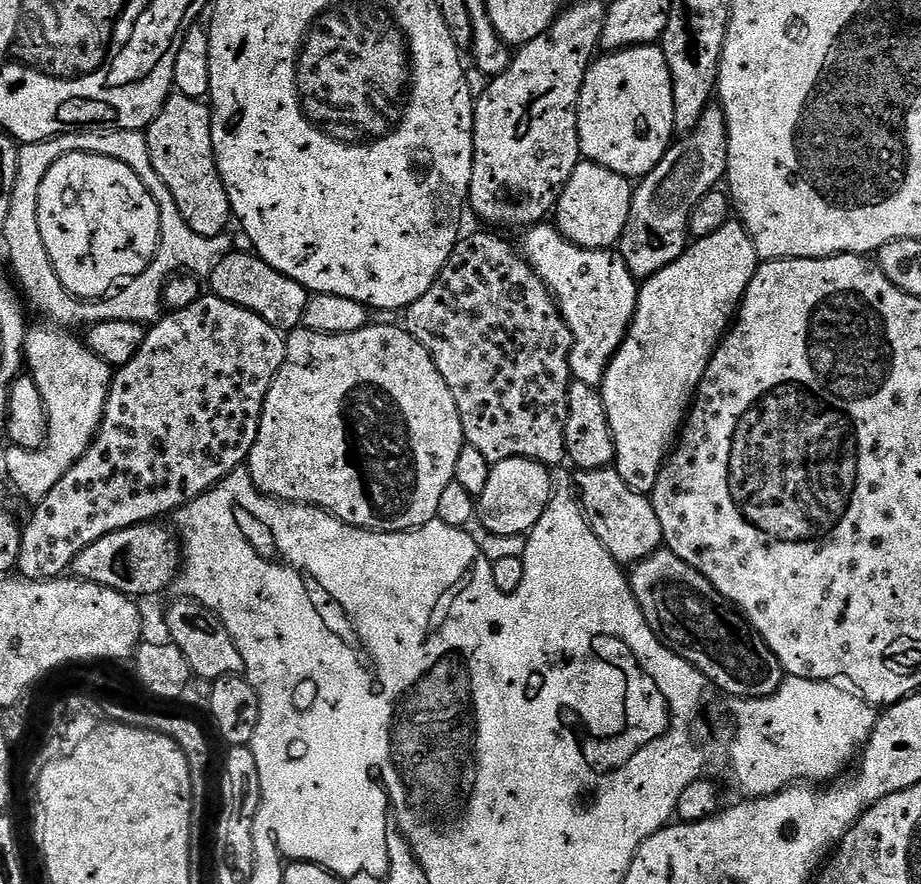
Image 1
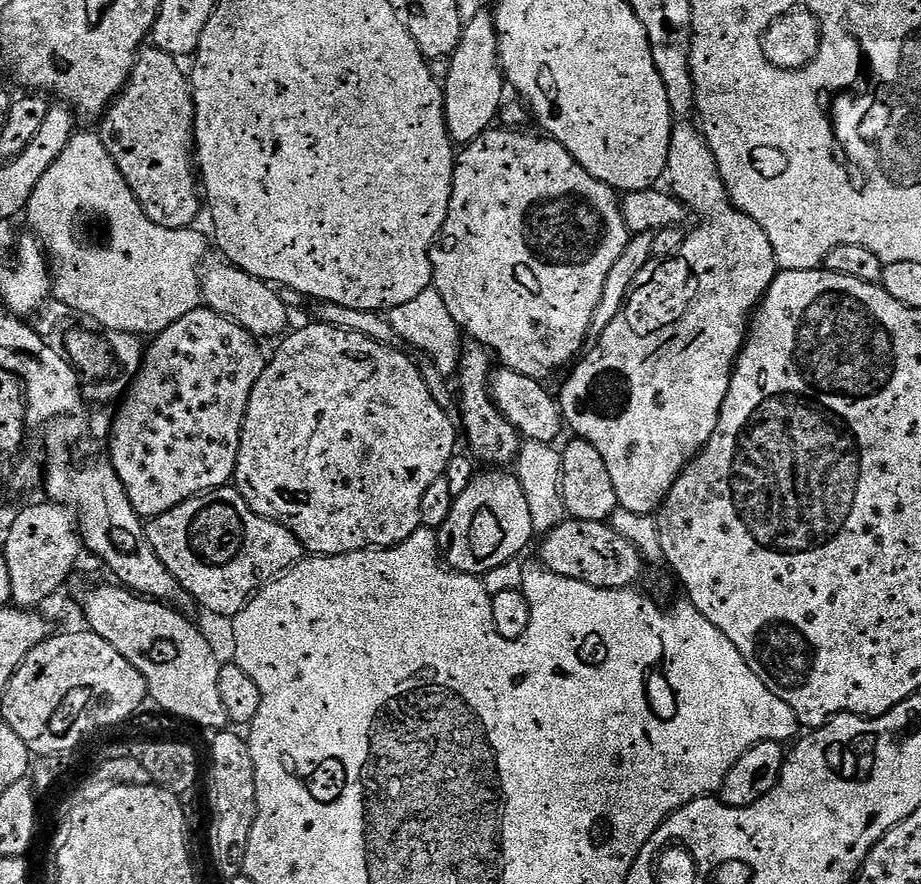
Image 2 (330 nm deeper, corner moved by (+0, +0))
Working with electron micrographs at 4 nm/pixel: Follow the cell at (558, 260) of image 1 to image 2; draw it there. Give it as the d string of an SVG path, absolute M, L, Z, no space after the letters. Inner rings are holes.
M493 126L478 138L474 138L474 142L463 145L462 151L456 158L452 197L446 222L435 244L428 250L428 257L432 263L432 283L438 294L442 294L442 302L446 302L446 310L450 310L450 318L454 318L454 322L467 335L469 332L472 335L469 337L475 343L481 344L492 353L493 357L498 358L503 367L518 374L526 374L526 378L534 378L541 382L547 381L547 376L554 375L559 368L566 367L568 363L571 365L585 351L592 331L594 310L598 310L602 298L602 286L606 286L606 274L614 270L614 262L622 258L622 250L626 250L630 239L620 209L621 197L616 189L591 176L558 141L551 138L543 139L527 136L524 130Z

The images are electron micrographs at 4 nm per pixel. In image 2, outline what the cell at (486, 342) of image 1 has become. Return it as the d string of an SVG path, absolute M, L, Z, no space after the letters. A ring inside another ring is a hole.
M475 342L463 345L460 354L460 420L462 436L468 439L467 451L477 461L485 460L488 466L508 466L520 455L522 437L520 432L498 410L495 400L492 399L490 381L494 376L494 357L487 348Z

